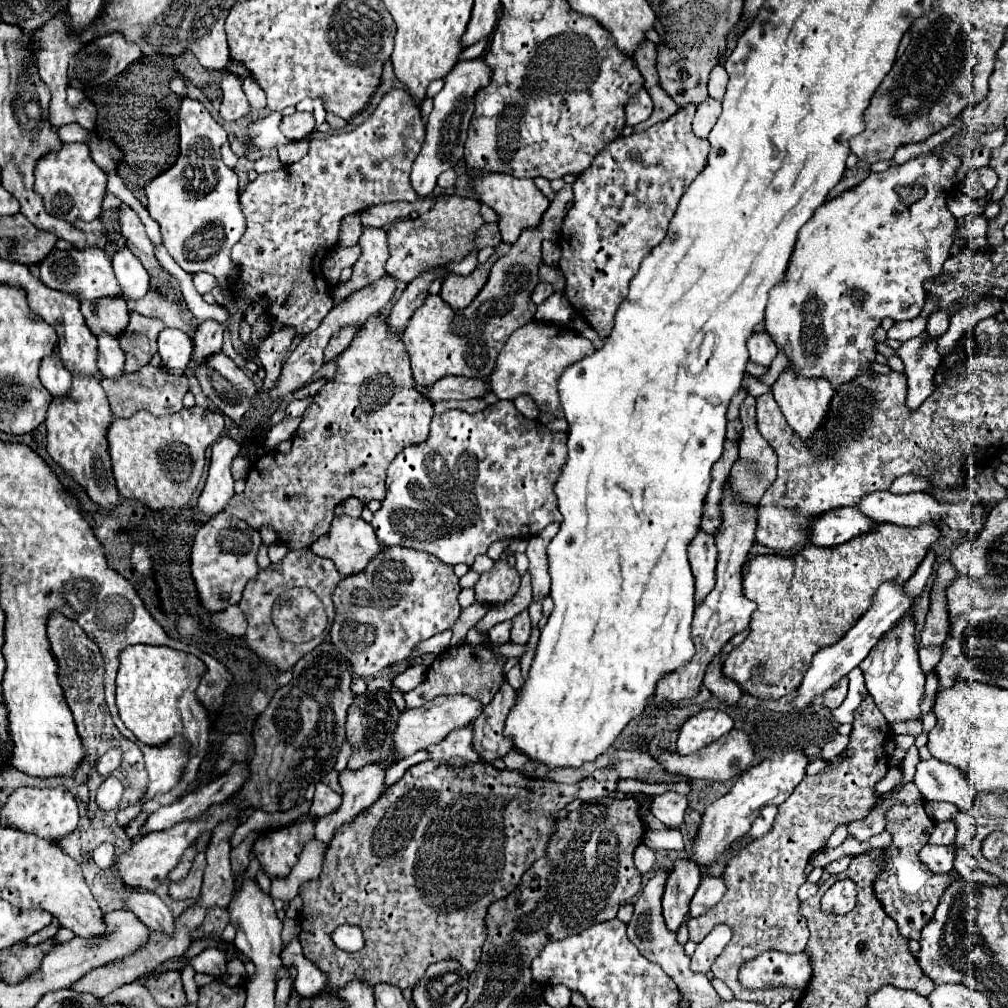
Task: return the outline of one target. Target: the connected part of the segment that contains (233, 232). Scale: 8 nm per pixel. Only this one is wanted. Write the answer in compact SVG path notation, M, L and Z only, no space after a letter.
M183 97L179 109L179 159L167 171L145 183L149 215L161 225L163 245L187 271L211 273L219 287L231 289L239 269L231 259L231 247L245 233L245 217L239 207L239 175L221 159L227 131L211 117L199 99Z

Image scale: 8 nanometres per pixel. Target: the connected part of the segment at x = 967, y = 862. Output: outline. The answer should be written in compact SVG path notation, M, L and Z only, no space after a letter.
M957 849L955 853L955 865L953 869L967 881L977 881L977 883L989 883L989 885L999 885L999 879L981 871L977 861L971 857L967 849Z

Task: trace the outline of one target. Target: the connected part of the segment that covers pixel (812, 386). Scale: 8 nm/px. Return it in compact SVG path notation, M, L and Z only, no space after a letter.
M785 367L779 375L779 379L773 385L773 397L779 403L787 423L795 429L799 437L805 441L811 437L811 433L823 423L825 413L827 413L827 403L833 397L833 387L829 385L827 379L817 379L817 377L803 377L797 375L793 367Z

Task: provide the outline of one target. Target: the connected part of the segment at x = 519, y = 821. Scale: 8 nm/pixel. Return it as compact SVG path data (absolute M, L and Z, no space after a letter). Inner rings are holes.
M423 761L419 765L413 765L405 771L405 775L391 785L381 797L379 801L375 801L375 805L371 805L369 809L363 809L359 813L359 817L355 817L351 823L345 823L337 829L335 837L329 843L327 849L327 857L325 857L325 867L319 879L307 881L301 885L299 895L303 897L303 911L299 915L299 923L301 923L301 945L303 945L303 953L307 953L307 957L311 957L329 977L331 977L331 985L333 987L343 987L345 981L353 981L353 979L365 979L373 985L377 983L389 983L389 985L397 985L399 989L407 989L407 987L415 987L419 983L419 979L423 979L425 971L429 965L443 961L443 959L457 959L467 971L473 971L475 965L479 963L479 953L481 953L481 945L485 941L485 913L489 909L489 905L497 899L507 897L521 881L523 871L527 871L539 857L543 857L543 849L551 837L551 829L555 831L555 817L551 819L551 815L555 815L559 809L563 809L565 805L569 805L573 799L583 799L583 801L591 801L591 799L599 799L605 795L611 795L615 791L615 783L619 781L619 775L613 769L599 769L593 775L585 777L585 781L573 783L573 785L565 785L565 783L553 783L553 781L543 781L543 779L527 779L523 773L511 773L509 769L495 769L491 763L471 763L471 761L463 761L461 765L455 763L443 763L437 765L433 761ZM339 925L357 925L363 931L363 939L365 939L365 947L361 951L355 953L347 953L343 949L339 949L333 939L331 933L339 927Z

